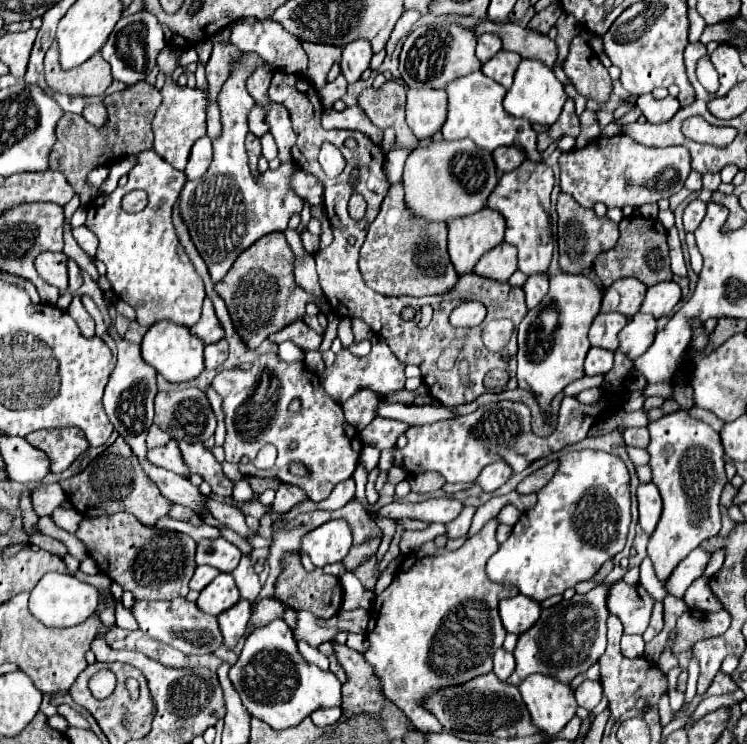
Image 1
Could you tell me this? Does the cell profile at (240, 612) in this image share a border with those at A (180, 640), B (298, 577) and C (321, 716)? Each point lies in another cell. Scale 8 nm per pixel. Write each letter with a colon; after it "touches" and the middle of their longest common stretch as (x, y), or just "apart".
A: touches (219, 630)
B: apart
C: apart

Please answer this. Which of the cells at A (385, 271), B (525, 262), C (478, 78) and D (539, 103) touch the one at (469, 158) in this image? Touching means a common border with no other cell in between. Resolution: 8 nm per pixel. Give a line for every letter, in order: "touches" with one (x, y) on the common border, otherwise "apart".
A: touches (412, 215)
B: touches (492, 190)
C: touches (472, 141)
D: apart

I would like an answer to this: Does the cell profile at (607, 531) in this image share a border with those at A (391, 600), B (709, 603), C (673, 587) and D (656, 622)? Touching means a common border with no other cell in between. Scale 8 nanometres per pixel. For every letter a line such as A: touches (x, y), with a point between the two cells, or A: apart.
A: touches (495, 581)
B: apart
C: apart
D: apart

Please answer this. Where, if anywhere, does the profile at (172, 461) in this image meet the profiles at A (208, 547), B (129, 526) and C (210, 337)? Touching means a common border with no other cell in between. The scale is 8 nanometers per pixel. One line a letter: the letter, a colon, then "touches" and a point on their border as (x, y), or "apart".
A: apart
B: apart
C: apart

